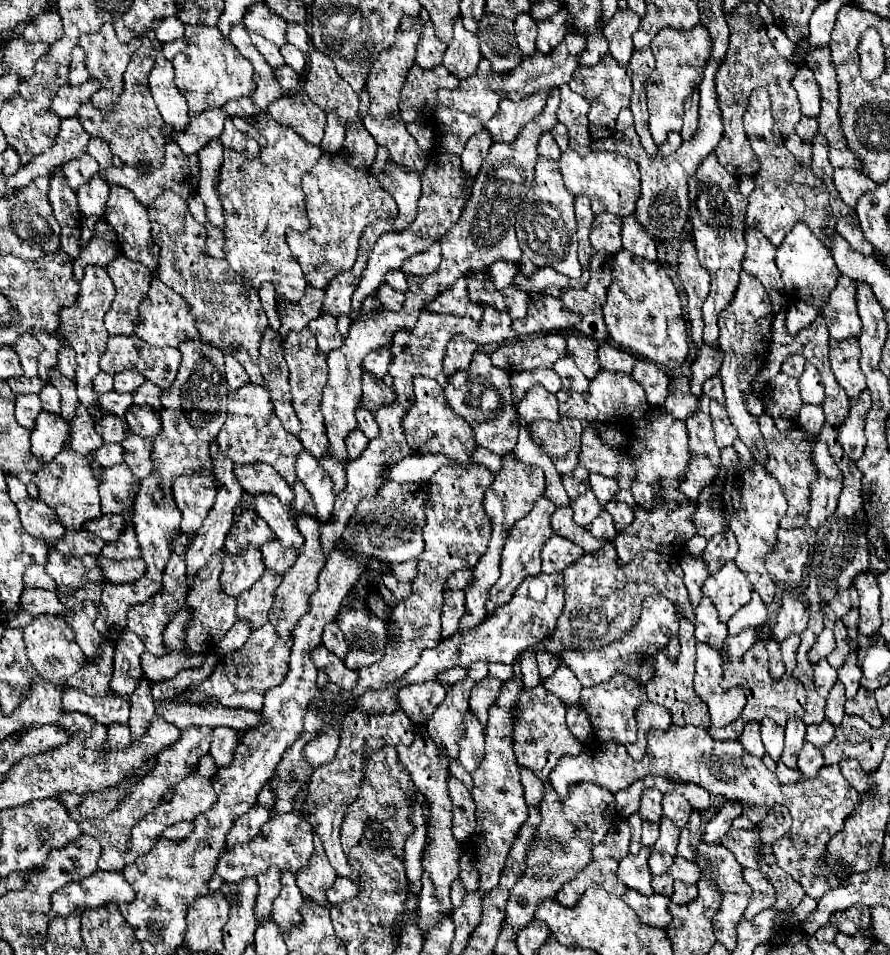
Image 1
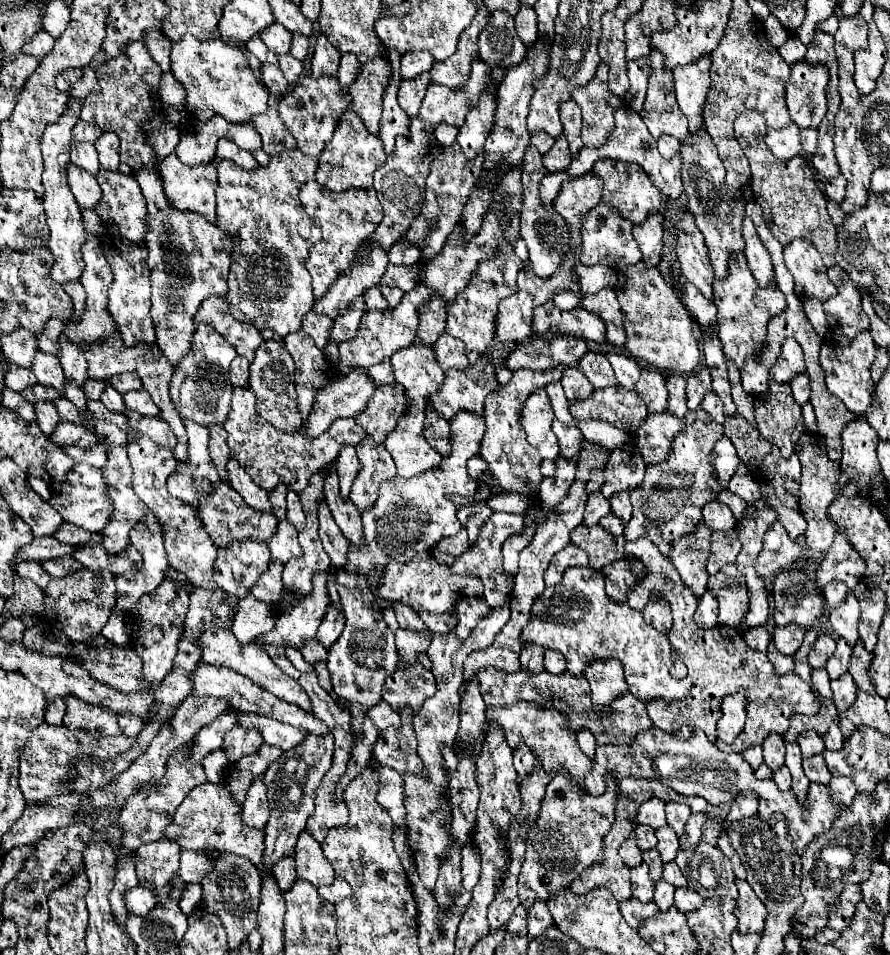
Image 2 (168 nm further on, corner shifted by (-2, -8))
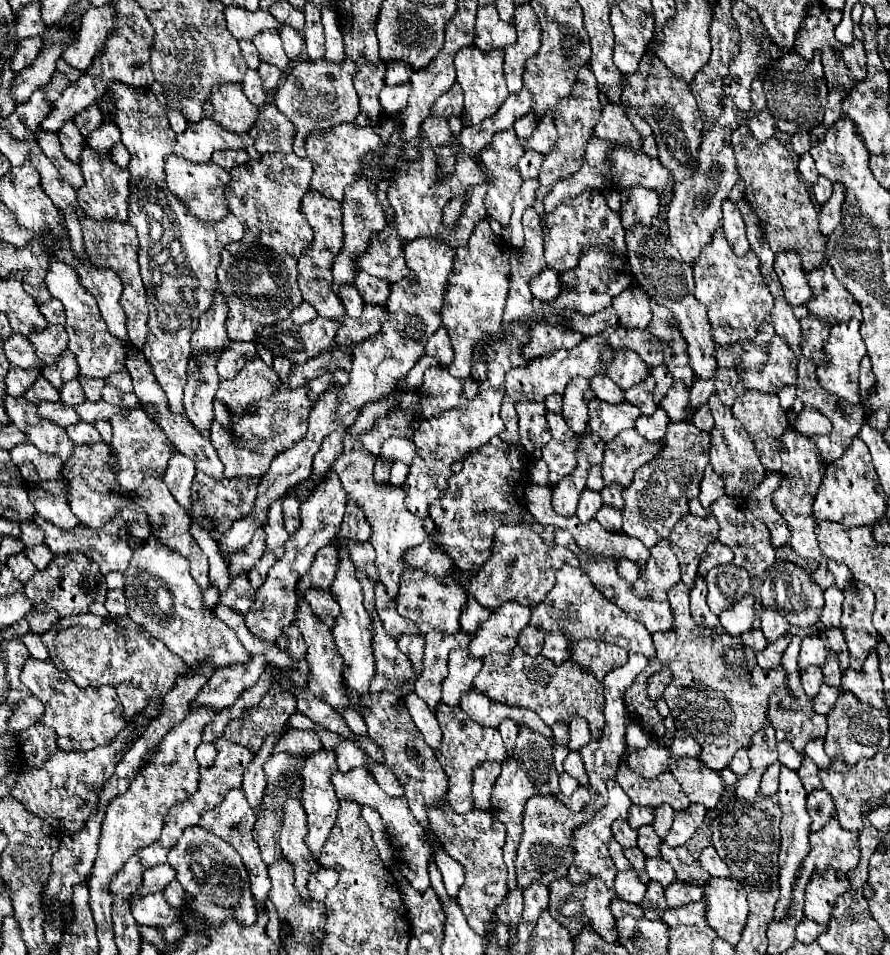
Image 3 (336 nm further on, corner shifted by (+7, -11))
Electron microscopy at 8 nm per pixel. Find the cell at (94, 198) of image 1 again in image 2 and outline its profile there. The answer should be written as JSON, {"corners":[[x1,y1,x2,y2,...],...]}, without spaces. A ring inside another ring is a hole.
{"corners":[[69,163,67,179,69,179,71,193,75,195,79,207,95,209,95,205,101,199,101,189,99,189,99,183,95,181,95,177,91,177,89,173,83,173,83,169,75,169,75,165]]}

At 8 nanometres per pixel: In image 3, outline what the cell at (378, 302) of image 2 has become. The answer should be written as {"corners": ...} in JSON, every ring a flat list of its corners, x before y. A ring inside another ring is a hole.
{"corners":[[344,284,344,286,340,286,340,288,338,288,338,296,340,296,340,300,342,300,344,308,346,308,346,316,350,316,350,318,358,318,358,316,362,314,364,304,362,304,362,298,358,296,358,292,354,290,352,284]]}

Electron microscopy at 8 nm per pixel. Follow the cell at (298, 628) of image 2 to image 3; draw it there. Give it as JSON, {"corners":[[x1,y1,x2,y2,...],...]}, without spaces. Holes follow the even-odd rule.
{"corners":[[328,544,320,548,314,556,314,562,310,570,298,580,298,592,306,592,310,584,320,584,320,588,330,588,330,584,336,578,336,568,338,568,338,552,334,544]]}

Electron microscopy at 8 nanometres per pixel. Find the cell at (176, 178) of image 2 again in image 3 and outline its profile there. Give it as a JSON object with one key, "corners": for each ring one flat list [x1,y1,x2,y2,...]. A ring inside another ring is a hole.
{"corners":[[170,156,166,160,166,182,170,192,174,192,196,216,206,216,206,220,220,220,222,216,228,214,226,198,224,198,224,188,228,182,232,182,232,176,228,170,218,168,218,164,208,162,208,164,194,164,188,160,182,160,180,156]]}

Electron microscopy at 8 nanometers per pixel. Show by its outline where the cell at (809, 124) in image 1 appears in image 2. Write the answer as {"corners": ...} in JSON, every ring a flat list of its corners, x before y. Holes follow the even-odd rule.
{"corners":[[813,127,801,129,801,145,803,145,805,155,813,155,817,149,817,129]]}

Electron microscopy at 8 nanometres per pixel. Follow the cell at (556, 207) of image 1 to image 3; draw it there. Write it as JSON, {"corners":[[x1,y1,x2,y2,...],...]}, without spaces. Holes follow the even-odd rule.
{"corners":[[504,130,494,134,494,140,490,146,482,148,478,152,478,160,488,176,488,194,486,194,486,210,488,214,498,220,502,226,508,224,510,220,510,208,512,208,512,198,518,192,518,188,522,186,522,178,518,176,518,158,524,154,522,146,518,144,518,136,514,130]]}

